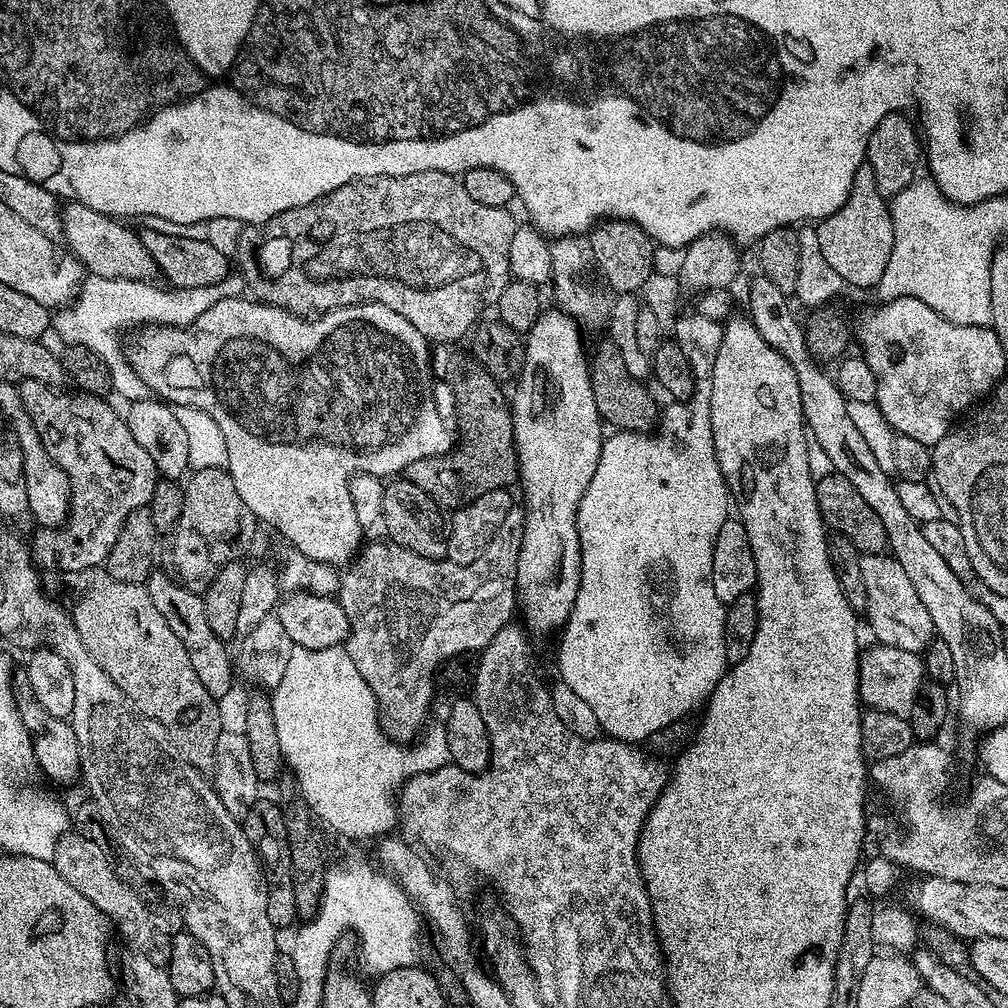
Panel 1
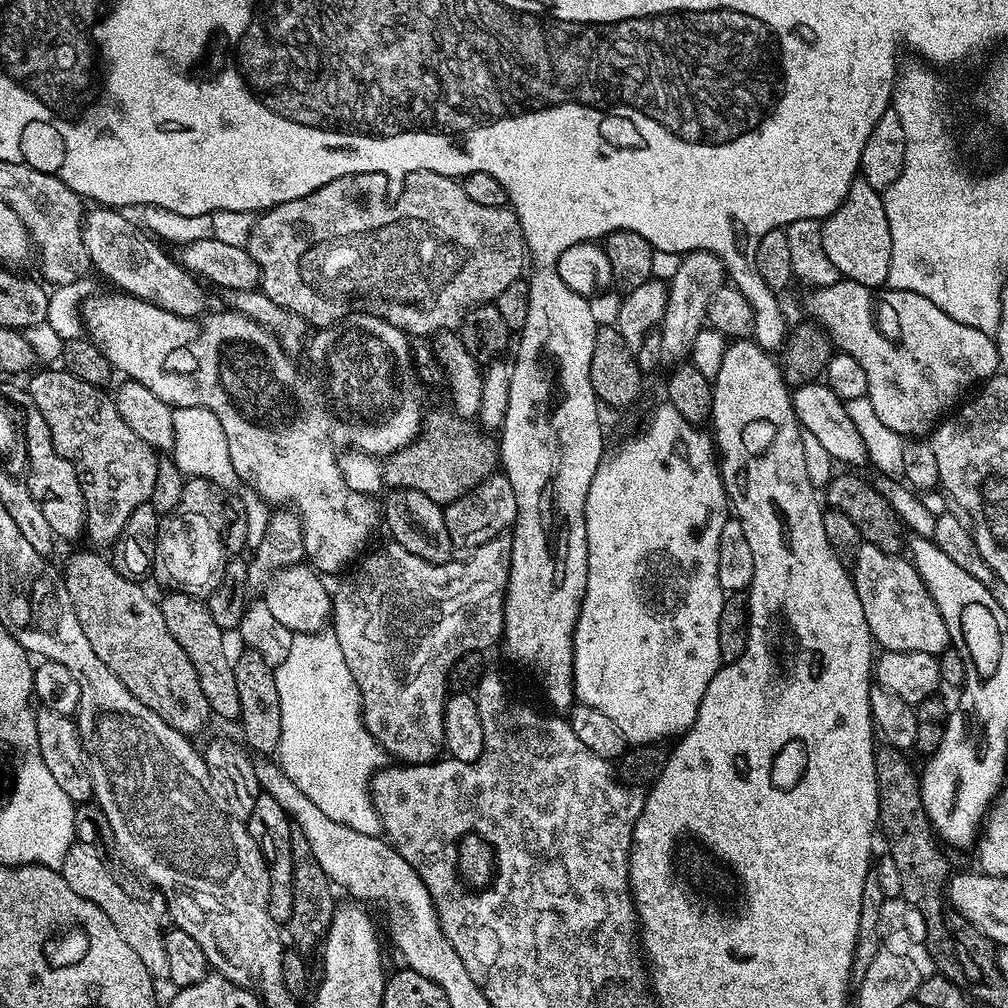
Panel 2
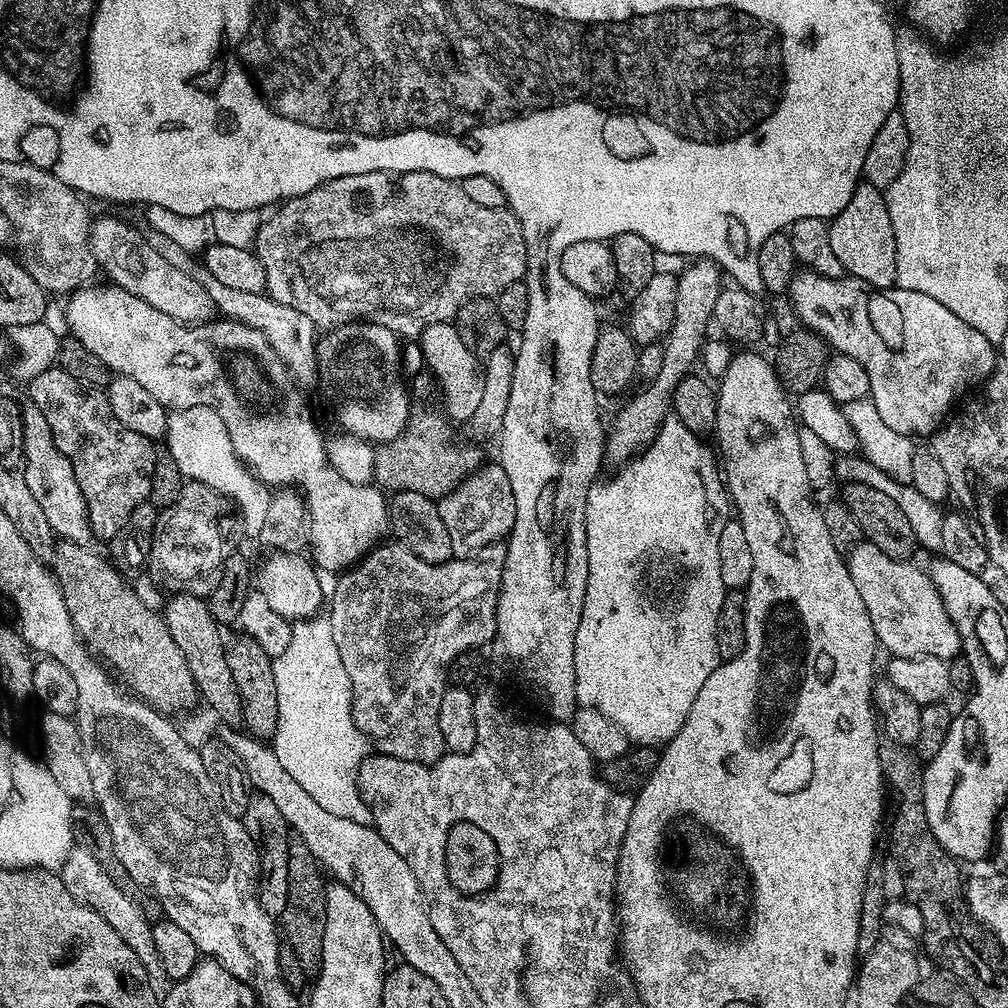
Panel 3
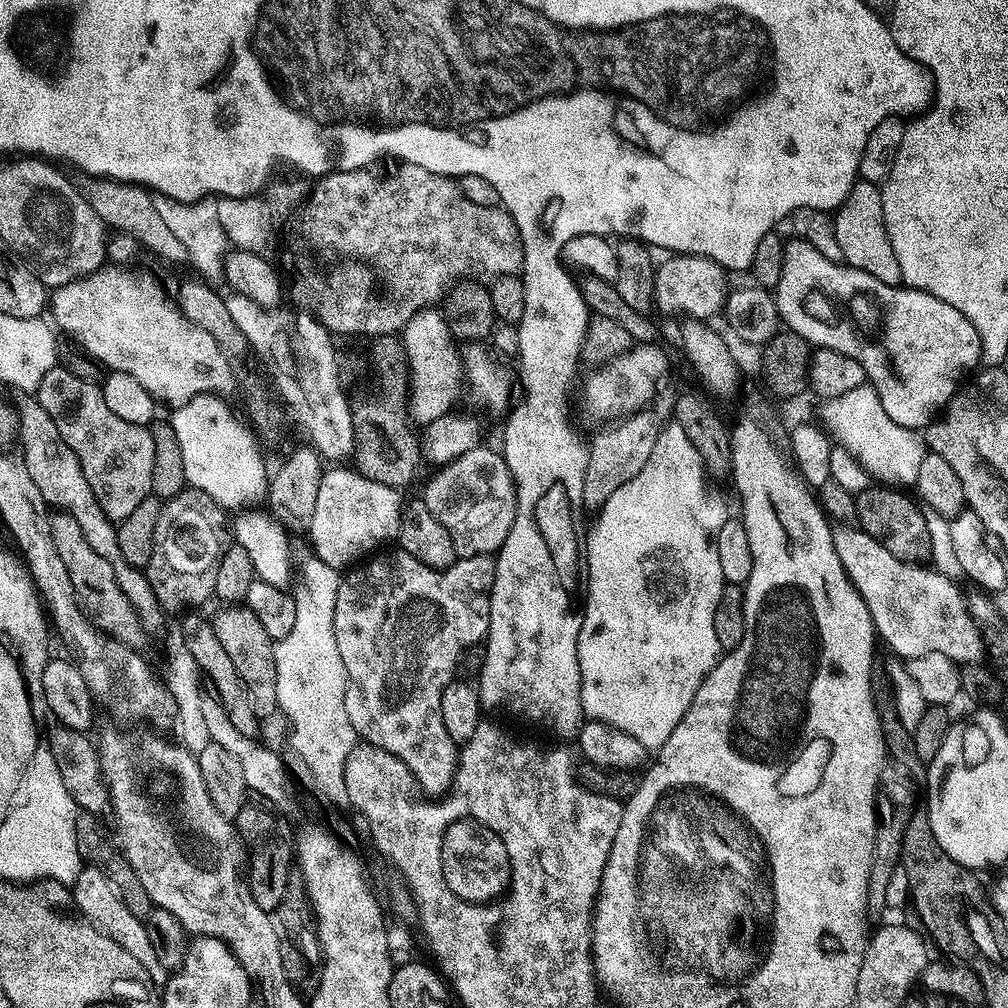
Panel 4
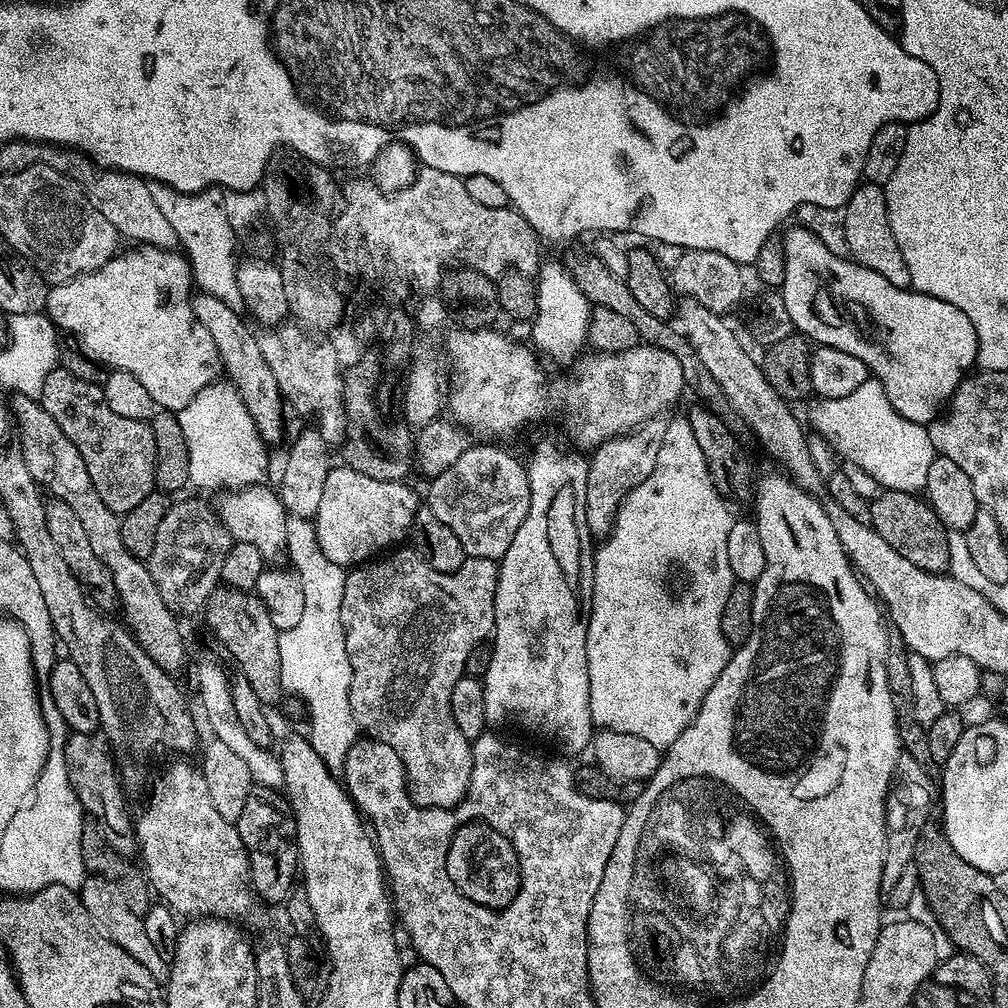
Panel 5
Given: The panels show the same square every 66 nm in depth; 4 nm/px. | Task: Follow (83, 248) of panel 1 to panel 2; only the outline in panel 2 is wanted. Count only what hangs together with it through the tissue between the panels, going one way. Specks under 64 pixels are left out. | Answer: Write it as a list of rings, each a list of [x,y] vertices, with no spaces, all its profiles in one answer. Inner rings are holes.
[[[107,206],[93,209],[84,217],[84,245],[88,263],[95,271],[97,268],[110,283],[117,284],[121,293],[147,300],[176,316],[196,318],[205,311],[203,296],[206,292],[201,281],[181,268],[173,257],[171,260],[147,231],[136,229],[123,211]]]

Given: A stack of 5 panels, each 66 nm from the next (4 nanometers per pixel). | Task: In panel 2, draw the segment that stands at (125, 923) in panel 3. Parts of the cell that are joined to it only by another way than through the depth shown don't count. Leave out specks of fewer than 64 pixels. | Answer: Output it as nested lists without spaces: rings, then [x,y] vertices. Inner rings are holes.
[[[74,842],[70,846],[70,850],[58,870],[60,875],[66,878],[70,890],[74,890],[74,894],[86,898],[86,902],[94,902],[94,906],[98,906],[98,910],[102,910],[102,914],[106,914],[106,918],[110,918],[110,922],[114,922],[118,934],[122,934],[122,938],[130,946],[130,950],[134,950],[134,954],[138,954],[139,960],[142,961],[142,966],[146,966],[152,979],[152,989],[157,1001],[171,1000],[178,989],[170,978],[170,965],[167,964],[164,935],[162,927],[160,928],[159,922],[156,921],[155,914],[142,901],[132,900],[131,894],[112,877],[111,870],[104,865],[104,860],[94,845],[80,843]]]

